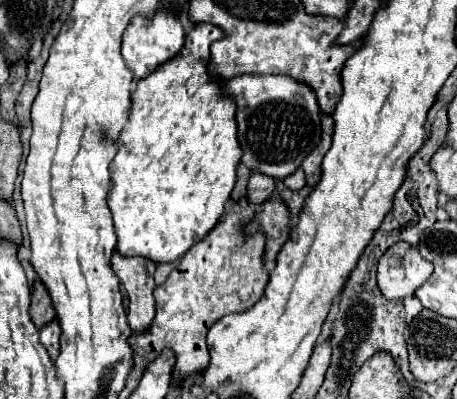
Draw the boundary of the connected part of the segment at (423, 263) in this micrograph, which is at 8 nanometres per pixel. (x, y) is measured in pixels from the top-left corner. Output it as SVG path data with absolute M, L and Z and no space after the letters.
M407 242L393 244L377 266L379 290L387 300L403 300L413 296L425 280L429 280L433 264L419 256L419 250Z

